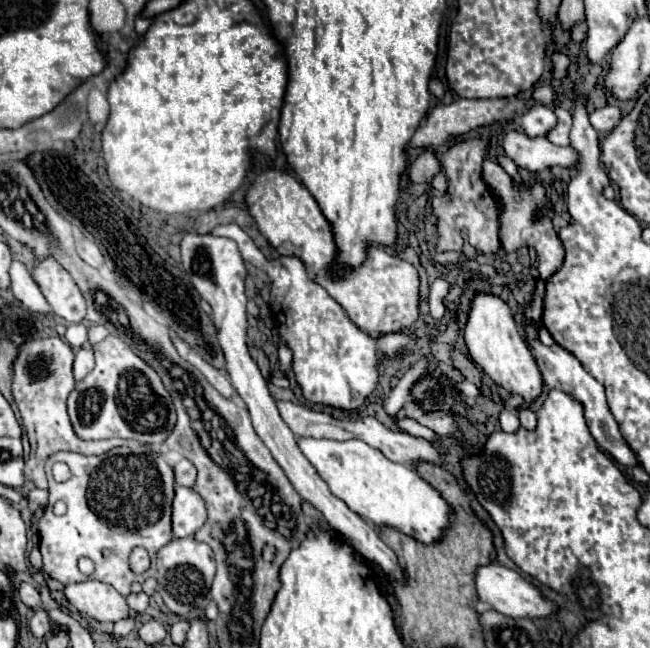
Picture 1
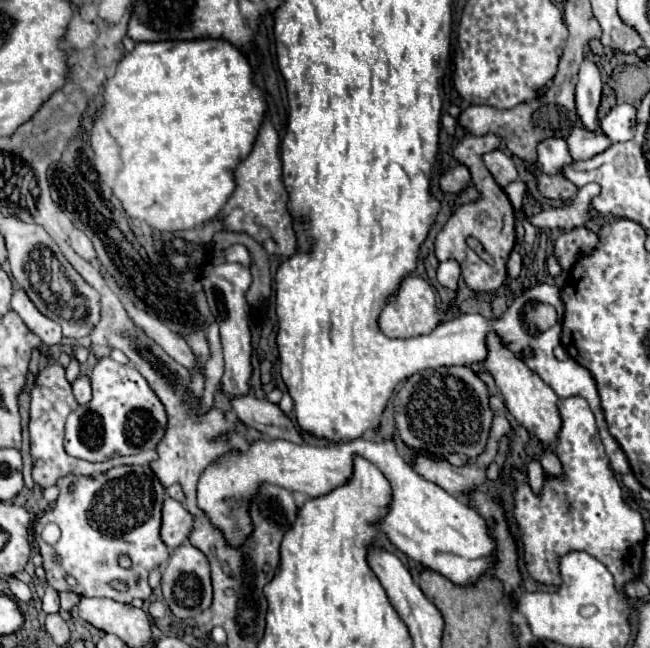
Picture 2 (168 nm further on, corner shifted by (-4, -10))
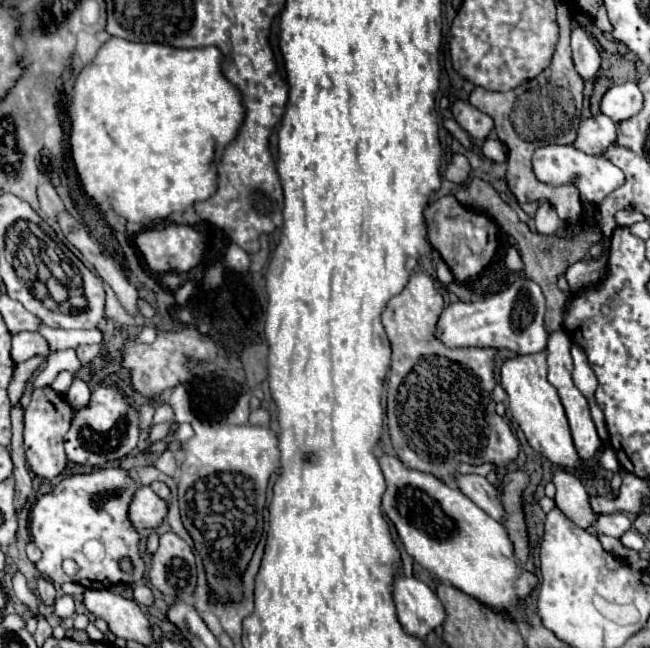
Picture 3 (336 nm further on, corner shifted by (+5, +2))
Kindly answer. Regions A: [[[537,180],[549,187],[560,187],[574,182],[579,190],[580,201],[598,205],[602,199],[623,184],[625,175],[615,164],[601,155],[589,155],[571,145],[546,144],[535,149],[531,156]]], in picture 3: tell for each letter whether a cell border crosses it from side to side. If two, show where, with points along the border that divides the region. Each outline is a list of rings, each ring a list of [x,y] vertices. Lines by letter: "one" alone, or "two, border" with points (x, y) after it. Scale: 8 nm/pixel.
A: one

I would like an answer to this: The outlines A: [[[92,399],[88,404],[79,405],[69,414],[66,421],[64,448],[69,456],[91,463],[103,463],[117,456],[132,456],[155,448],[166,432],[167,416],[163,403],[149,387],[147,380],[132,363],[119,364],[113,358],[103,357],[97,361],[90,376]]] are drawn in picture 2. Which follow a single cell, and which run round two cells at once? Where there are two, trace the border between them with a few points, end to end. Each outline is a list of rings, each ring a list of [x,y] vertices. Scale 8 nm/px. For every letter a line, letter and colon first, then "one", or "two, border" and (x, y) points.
A: one

